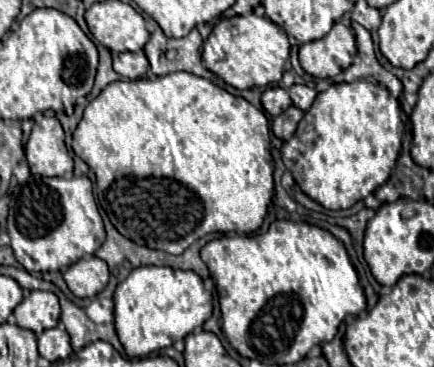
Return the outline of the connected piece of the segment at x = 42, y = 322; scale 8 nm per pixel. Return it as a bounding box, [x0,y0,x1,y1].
[16,291,60,335]

